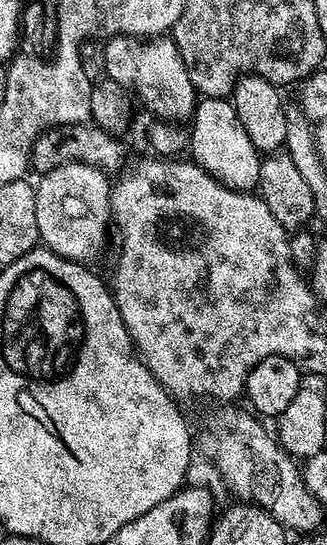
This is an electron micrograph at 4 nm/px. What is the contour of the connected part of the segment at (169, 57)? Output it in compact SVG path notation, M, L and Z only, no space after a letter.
M157 36L146 41L145 49L135 44L135 58L123 58L115 62L113 70L106 70L106 75L121 86L131 89L136 97L153 112L160 121L178 124L188 121L196 111L197 93L190 79L190 74L178 52L176 43L167 36Z

